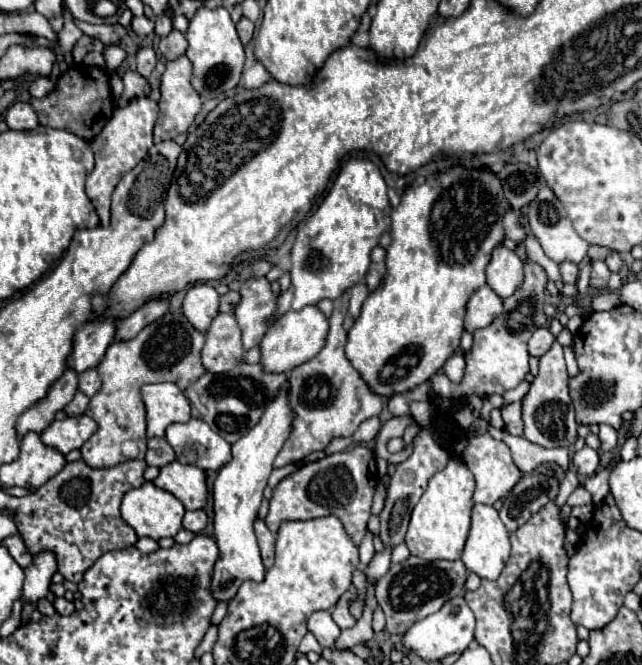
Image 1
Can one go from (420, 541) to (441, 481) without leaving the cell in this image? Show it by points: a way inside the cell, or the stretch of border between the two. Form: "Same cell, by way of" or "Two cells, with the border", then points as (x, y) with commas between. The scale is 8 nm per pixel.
Same cell, by way of (430, 534), (447, 514)

